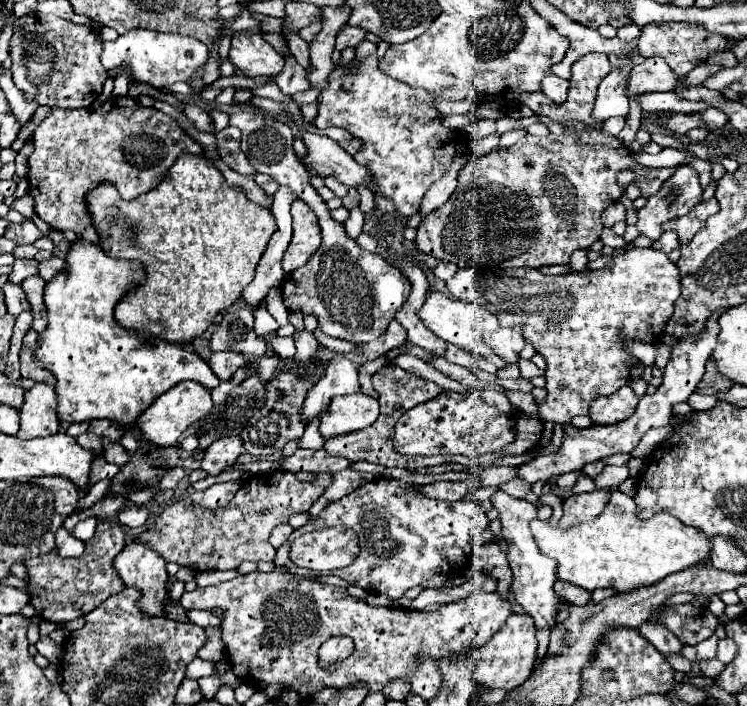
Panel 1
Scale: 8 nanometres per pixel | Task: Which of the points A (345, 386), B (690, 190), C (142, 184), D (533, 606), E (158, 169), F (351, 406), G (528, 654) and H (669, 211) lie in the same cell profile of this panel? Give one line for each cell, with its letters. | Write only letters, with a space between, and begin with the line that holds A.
A
B H
C E
D
F
G

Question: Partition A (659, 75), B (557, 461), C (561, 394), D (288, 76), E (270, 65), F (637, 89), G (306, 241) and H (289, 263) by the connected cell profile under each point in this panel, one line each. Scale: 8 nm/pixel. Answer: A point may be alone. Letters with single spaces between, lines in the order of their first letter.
A F
B
C
D
E
G H

